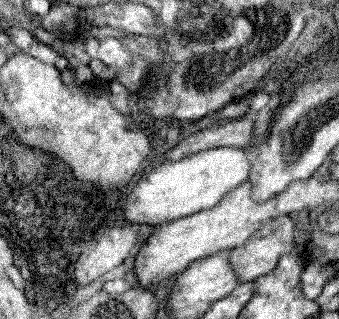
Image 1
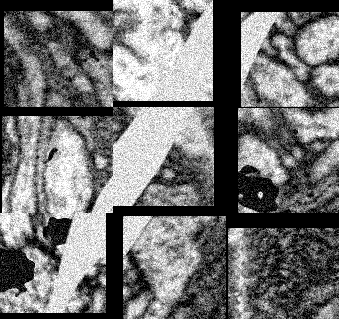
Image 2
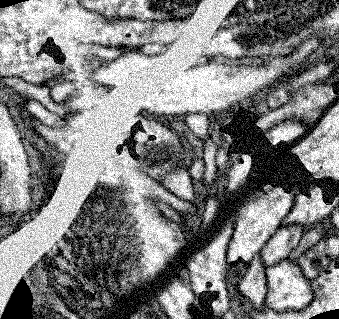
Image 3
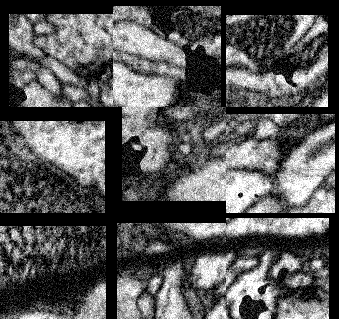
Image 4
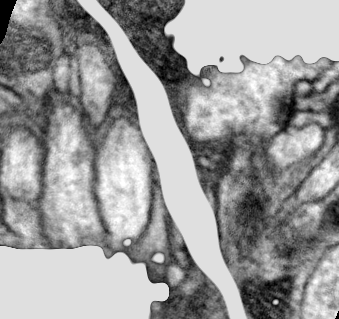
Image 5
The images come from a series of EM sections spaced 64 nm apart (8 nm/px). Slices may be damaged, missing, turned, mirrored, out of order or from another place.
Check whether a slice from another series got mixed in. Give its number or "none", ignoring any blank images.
none

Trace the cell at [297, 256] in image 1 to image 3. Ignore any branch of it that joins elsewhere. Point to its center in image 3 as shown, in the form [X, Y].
[288, 290]

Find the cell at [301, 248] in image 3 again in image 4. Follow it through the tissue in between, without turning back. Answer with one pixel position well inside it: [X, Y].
[288, 263]

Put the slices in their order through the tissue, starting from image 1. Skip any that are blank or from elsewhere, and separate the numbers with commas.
1, 5, 4, 2, 3

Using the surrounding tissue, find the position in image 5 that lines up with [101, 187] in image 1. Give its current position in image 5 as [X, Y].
[180, 81]

